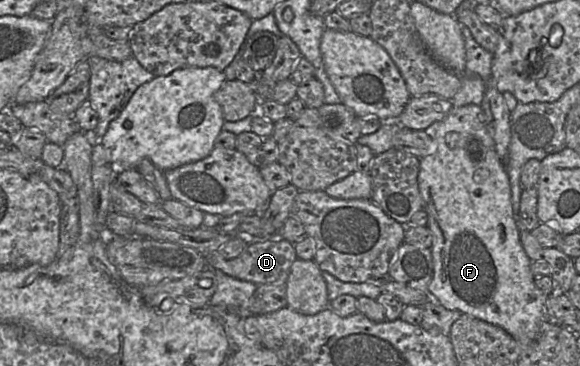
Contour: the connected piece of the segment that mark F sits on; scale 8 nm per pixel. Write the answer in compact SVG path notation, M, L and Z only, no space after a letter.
M469 104L458 108L452 108L448 115L439 122L437 128L433 128L433 153L420 158L418 173L418 189L423 201L423 209L427 213L427 225L432 235L432 263L433 275L428 285L428 295L441 304L444 308L451 311L459 311L462 314L470 315L479 320L496 325L504 329L515 340L520 343L528 344L538 337L542 323L547 319L545 304L550 295L545 294L534 284L535 277L530 270L531 260L526 255L520 239L519 229L516 225L511 203L511 189L509 176L506 166L499 158L495 150L492 137L487 132L484 125L484 115L480 105Z

